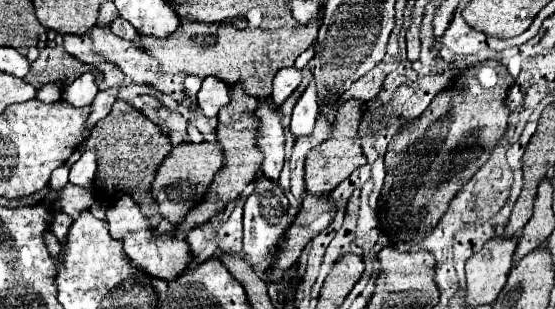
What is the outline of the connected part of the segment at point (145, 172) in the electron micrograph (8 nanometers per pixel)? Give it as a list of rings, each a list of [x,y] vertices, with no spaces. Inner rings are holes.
[[[116,100],[110,114],[96,124],[96,128],[90,132],[88,140],[92,140],[92,148],[98,152],[98,172],[94,180],[94,196],[100,202],[112,204],[122,196],[134,198],[142,214],[150,220],[150,224],[156,228],[162,222],[162,216],[158,214],[158,204],[150,198],[150,184],[154,180],[154,172],[162,158],[170,154],[172,144],[168,136],[164,136],[156,124],[152,124],[146,116],[142,116],[136,108],[130,104]]]

